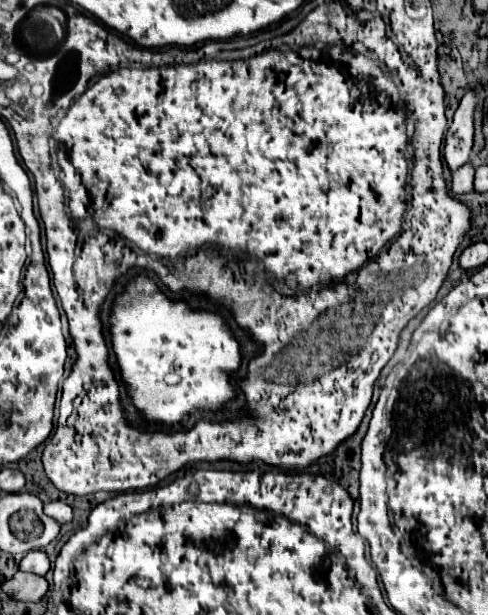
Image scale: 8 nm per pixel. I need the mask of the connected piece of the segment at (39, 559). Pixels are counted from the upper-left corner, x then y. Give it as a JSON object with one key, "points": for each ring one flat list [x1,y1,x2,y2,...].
{"points":[[34,549,34,551,26,553,26,557,20,561,20,569,36,573,36,575,46,575,50,569,50,559,48,559,46,551]]}

